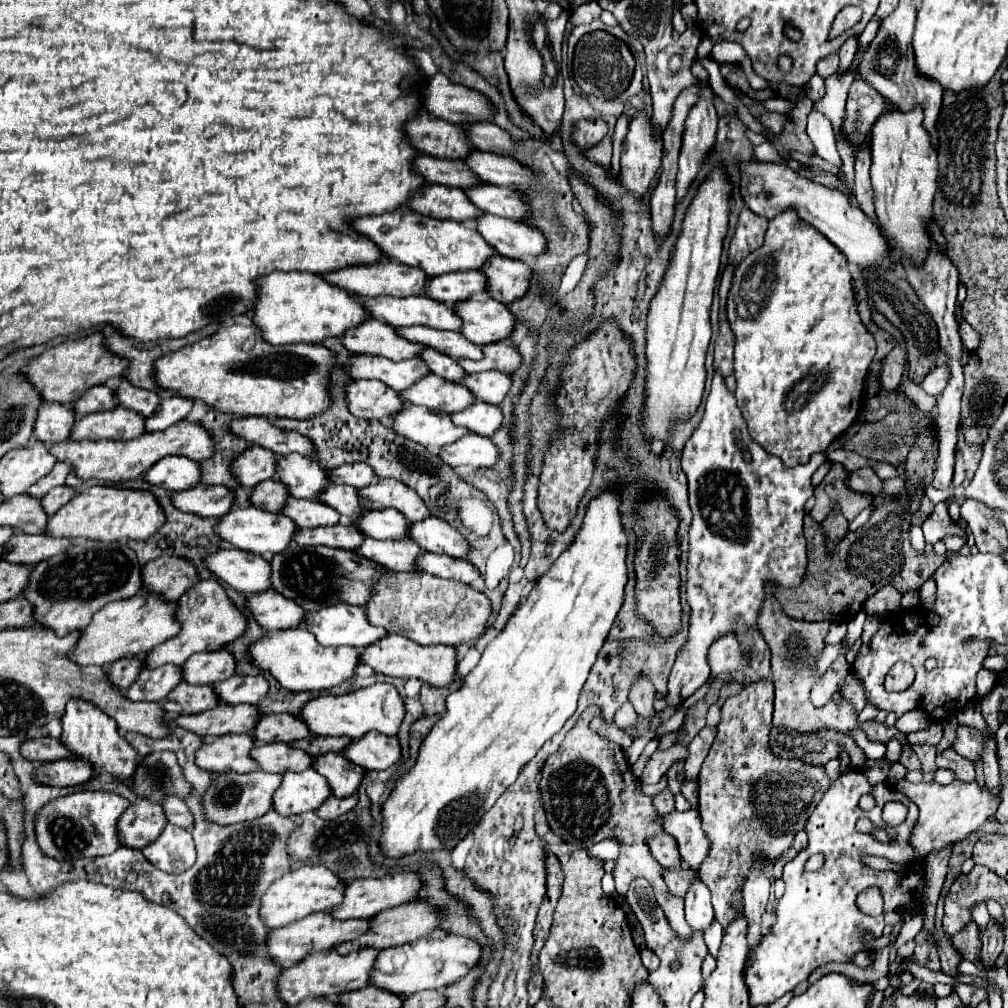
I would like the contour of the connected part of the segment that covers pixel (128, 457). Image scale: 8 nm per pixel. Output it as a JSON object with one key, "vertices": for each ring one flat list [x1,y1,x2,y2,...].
{"vertices":[[177,422,171,428,163,432,151,432,141,434,141,438,135,440,99,440,99,442,87,442,87,440,67,440,57,442,49,446,49,452,57,458,57,462,67,462,75,476,81,480,105,480,105,482,125,482,135,480,139,474,147,472,159,458,165,456,187,456,195,462,207,460,215,448,209,432,199,422]]}

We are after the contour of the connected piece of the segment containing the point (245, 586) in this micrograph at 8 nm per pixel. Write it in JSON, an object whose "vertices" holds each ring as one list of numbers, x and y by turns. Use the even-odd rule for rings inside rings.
{"vertices":[[227,546,207,554,205,568,241,594,257,594,269,590,271,566,263,556]]}

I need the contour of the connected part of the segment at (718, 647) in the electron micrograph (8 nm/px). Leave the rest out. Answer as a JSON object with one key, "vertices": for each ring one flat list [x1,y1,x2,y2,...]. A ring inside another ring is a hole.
{"vertices":[[725,634,723,638,717,638,717,642,711,644,711,650,707,652,709,666,713,674,721,672,737,672,749,668,747,658,743,658,739,650,739,642,735,634]]}

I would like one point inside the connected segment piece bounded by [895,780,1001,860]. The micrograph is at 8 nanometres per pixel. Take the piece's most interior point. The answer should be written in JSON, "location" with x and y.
{"location":[947,814]}

